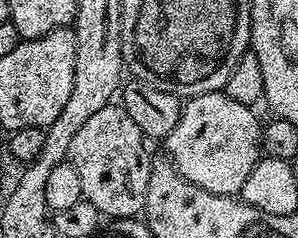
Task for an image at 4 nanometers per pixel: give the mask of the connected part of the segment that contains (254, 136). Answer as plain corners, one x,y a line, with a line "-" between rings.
223,91
215,93
204,93
198,97
190,97
181,106
181,118
179,123
175,123
175,131
171,131
169,137
164,138
163,145
169,148
169,154
167,154
168,160
171,162
174,169
180,173
183,179
187,179
195,187
199,187
203,191
211,191
214,197
231,197
240,194
243,183
247,183
247,175
251,175
251,171
255,167
255,163
261,160
263,154
261,152
261,131
263,128
262,122
257,122
257,117
253,114
254,110
248,105
243,103
235,103
235,99
231,99

